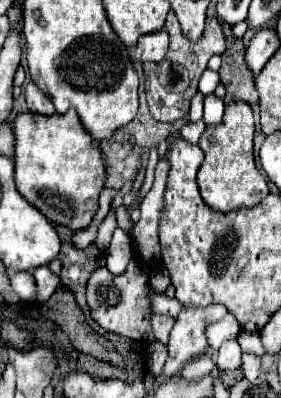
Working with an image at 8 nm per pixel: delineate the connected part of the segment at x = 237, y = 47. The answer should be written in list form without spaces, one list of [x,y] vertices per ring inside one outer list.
[[[228,24],[222,26],[228,42],[228,48],[222,54],[222,66],[218,70],[220,82],[226,86],[224,104],[228,106],[236,100],[246,100],[248,104],[254,104],[258,102],[258,92],[254,88],[254,76],[248,68],[246,68],[246,88],[244,88],[244,44],[242,40],[232,36]]]

